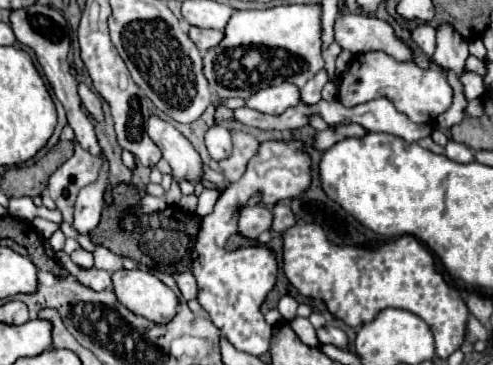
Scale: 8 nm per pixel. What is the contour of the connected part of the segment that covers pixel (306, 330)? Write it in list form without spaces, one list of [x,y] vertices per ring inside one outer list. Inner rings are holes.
[[[295,316],[289,326],[295,330],[295,334],[309,346],[319,346],[319,340],[315,336],[315,328],[311,326],[311,322],[307,318],[301,318],[301,316]]]

